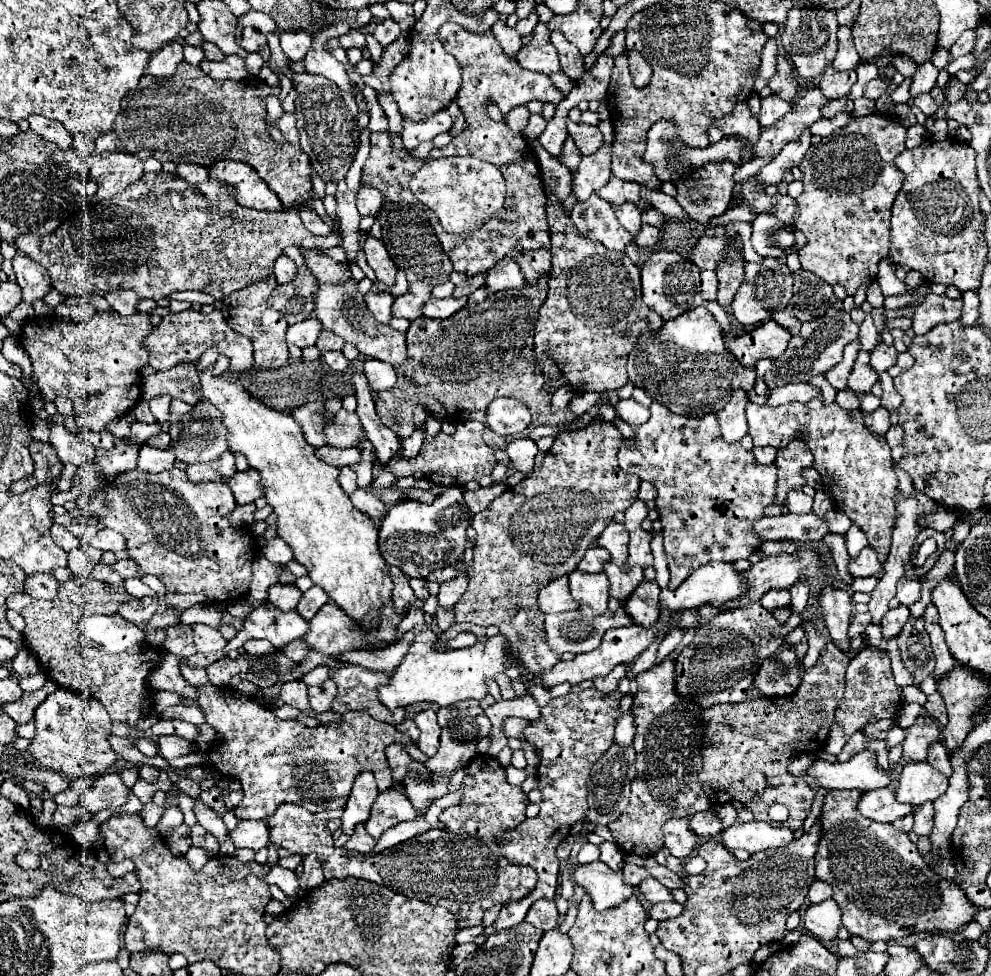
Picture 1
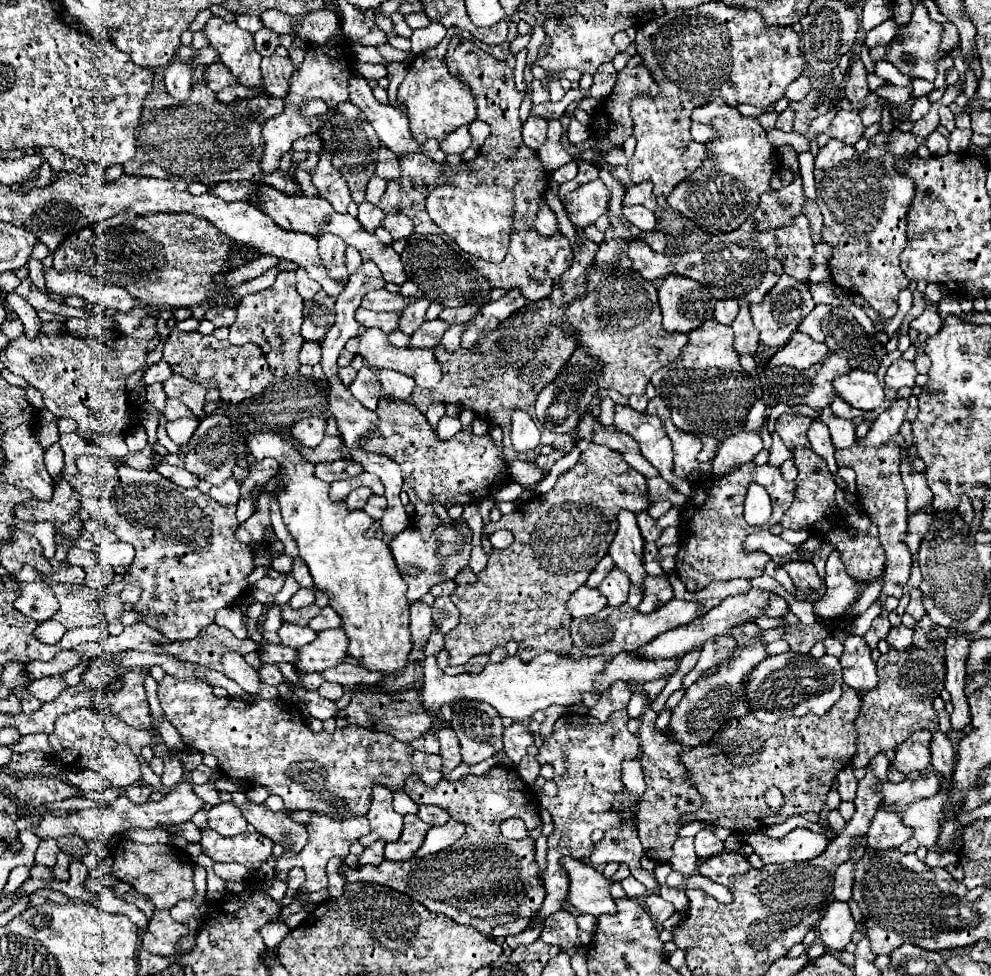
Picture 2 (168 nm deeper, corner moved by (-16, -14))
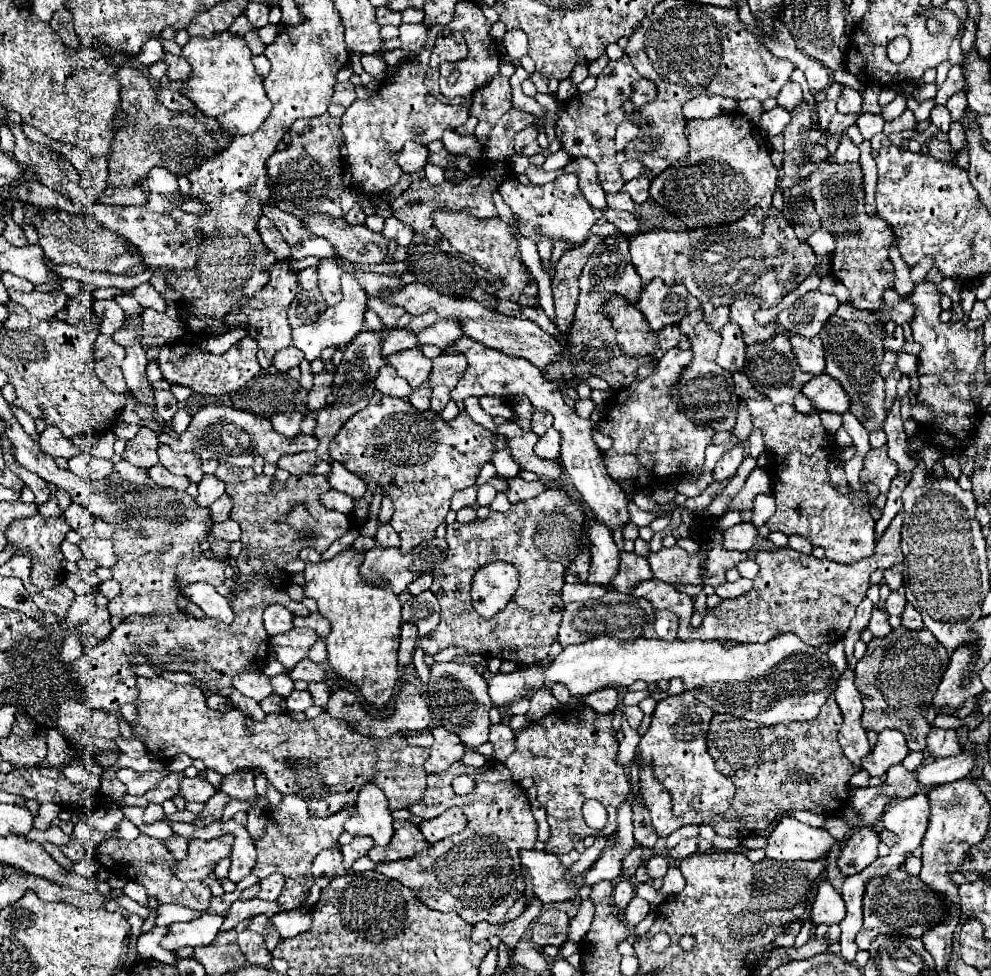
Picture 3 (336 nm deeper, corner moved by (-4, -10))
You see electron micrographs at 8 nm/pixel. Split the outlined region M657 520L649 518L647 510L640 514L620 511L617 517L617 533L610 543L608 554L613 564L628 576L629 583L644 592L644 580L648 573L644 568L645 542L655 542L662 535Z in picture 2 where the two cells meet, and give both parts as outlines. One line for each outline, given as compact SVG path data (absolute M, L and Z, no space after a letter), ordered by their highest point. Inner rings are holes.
M620 511L617 517L617 533L610 543L608 554L613 564L628 576L629 583L644 592L644 580L648 573L644 568L645 541L638 528L637 514Z
M647 510L637 514L638 528L645 542L655 542L662 535L662 527L658 525L657 520L649 518Z

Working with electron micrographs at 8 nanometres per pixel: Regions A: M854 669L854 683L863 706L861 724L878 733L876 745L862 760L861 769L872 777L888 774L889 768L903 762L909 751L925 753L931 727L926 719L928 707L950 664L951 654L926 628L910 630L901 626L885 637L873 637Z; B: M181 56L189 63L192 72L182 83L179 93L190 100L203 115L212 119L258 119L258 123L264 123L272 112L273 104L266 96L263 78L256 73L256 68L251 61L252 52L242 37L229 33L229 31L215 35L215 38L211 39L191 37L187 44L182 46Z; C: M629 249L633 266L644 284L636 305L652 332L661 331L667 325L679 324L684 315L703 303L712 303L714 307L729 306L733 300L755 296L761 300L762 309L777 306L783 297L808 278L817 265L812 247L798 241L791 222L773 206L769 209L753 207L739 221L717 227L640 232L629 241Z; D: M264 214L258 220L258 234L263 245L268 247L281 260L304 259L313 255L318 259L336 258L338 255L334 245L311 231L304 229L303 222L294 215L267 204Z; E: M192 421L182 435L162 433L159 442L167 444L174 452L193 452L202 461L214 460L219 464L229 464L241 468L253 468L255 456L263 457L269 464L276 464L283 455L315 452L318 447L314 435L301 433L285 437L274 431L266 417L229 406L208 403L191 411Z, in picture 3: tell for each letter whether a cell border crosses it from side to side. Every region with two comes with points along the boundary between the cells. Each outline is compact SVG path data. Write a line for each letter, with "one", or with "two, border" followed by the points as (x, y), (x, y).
A: two, border (878, 734), (884, 728), (898, 730), (903, 735), (909, 750)
B: one
C: two, border (644, 285), (656, 277), (659, 277), (668, 285), (681, 284), (700, 304)
D: two, border (263, 216), (267, 216), (278, 228), (289, 247), (291, 257)
E: one

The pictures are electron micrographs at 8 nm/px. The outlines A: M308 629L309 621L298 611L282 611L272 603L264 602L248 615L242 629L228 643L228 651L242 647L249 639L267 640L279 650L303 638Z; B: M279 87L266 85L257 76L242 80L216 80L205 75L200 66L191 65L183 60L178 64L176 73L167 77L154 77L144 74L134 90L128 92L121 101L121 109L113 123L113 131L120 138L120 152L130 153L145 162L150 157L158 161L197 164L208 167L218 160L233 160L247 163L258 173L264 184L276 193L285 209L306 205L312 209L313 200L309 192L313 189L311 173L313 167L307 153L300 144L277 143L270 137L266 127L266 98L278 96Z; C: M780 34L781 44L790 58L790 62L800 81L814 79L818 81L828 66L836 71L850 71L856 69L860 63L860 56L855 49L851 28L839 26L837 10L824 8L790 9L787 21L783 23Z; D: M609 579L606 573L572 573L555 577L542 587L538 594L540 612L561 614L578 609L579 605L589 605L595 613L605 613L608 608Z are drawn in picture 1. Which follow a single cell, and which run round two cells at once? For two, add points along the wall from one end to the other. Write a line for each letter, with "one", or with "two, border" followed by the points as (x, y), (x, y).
A: one
B: one
C: two, border (839, 26), (836, 31), (836, 52), (831, 65)
D: two, border (569, 576), (568, 587), (570, 594), (579, 604)

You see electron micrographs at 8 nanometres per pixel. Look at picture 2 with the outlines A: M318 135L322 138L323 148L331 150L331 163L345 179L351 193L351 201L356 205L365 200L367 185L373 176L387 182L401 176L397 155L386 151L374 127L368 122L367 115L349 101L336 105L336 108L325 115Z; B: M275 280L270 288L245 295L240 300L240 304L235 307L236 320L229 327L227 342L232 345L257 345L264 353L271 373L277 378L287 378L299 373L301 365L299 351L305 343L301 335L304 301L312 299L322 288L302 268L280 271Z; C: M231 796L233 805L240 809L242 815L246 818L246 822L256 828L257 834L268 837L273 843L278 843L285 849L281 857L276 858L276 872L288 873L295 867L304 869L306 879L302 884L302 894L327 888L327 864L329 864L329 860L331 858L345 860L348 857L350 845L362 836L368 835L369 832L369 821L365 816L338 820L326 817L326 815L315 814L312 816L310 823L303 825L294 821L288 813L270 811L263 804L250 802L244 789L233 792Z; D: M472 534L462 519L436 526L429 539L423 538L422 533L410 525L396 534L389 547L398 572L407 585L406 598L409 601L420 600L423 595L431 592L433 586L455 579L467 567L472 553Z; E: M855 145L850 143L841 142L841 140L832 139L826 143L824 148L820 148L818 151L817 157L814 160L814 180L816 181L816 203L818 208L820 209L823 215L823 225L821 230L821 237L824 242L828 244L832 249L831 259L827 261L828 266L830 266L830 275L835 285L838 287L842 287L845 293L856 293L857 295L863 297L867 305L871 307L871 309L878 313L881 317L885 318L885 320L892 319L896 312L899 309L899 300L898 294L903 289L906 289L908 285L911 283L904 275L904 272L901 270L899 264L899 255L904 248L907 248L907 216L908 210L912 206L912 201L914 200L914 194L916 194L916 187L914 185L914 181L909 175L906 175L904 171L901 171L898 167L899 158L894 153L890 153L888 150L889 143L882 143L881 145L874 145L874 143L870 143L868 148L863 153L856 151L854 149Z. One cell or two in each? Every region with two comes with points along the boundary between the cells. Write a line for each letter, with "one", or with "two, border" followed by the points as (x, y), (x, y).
A: two, border (382, 145), (377, 151), (375, 159), (375, 175)
B: two, border (295, 271), (296, 289), (304, 300)
C: two, border (307, 825), (308, 835), (304, 846), (297, 852), (289, 849), (285, 850)
D: one
E: one

